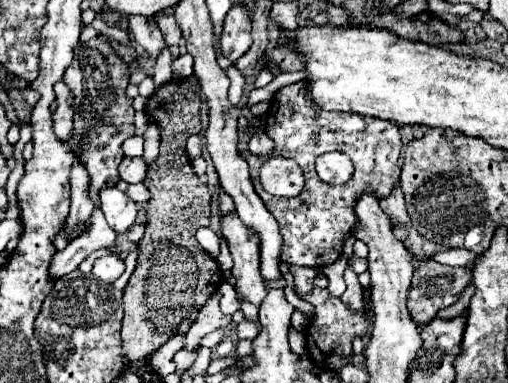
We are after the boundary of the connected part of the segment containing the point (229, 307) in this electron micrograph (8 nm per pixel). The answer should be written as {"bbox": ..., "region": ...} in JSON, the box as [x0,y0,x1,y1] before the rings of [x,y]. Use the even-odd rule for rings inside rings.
{"bbox":[219,282,239,314],"region":[[[223,282],[219,290],[223,292],[223,298],[221,298],[221,302],[219,302],[221,312],[223,312],[223,314],[233,314],[233,312],[237,312],[237,310],[239,310],[239,302],[237,302],[235,288],[233,288],[229,282]]]}

